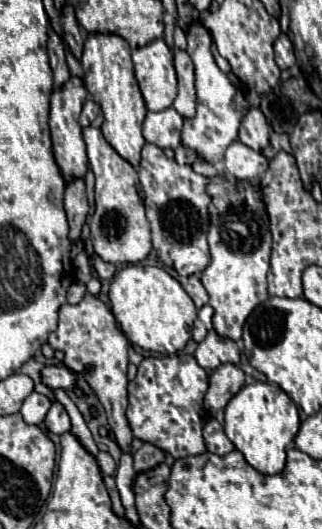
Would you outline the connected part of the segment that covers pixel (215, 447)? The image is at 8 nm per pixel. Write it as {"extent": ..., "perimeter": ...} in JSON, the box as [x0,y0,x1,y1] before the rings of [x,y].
{"extent":[203,418,235,456],"perimeter":[[[211,418],[205,426],[203,426],[203,440],[209,452],[225,456],[229,454],[235,446],[231,444],[231,440],[225,436],[223,432],[223,424],[217,418]]]}

